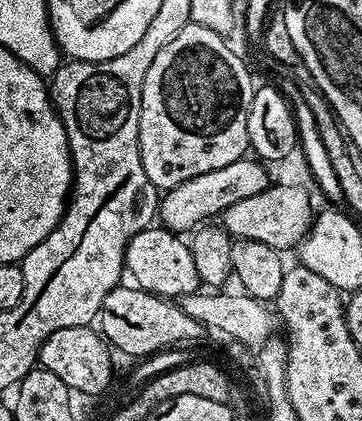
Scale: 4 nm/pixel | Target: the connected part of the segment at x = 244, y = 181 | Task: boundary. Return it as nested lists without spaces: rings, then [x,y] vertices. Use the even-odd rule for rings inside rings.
[[[259,159],[234,161],[226,167],[217,167],[217,171],[205,171],[205,175],[197,175],[166,190],[159,202],[157,214],[162,228],[170,229],[176,235],[187,235],[208,219],[218,218],[226,209],[233,207],[233,203],[241,203],[241,199],[261,195],[261,191],[265,191],[269,184],[266,168],[268,169],[268,166]]]

